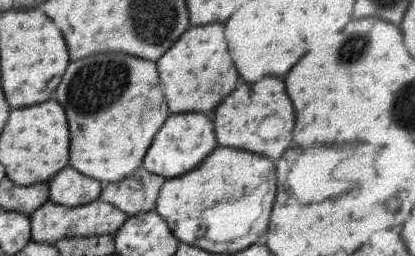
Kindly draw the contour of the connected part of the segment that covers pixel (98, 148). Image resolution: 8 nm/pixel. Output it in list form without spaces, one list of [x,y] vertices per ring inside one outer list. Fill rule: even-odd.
[[[126,53],[94,55],[72,63],[56,91],[56,101],[70,115],[70,165],[103,184],[120,182],[142,167],[156,133],[170,117],[170,103],[166,103],[156,61]],[[122,99],[128,101],[124,113],[142,115],[122,115]]]

